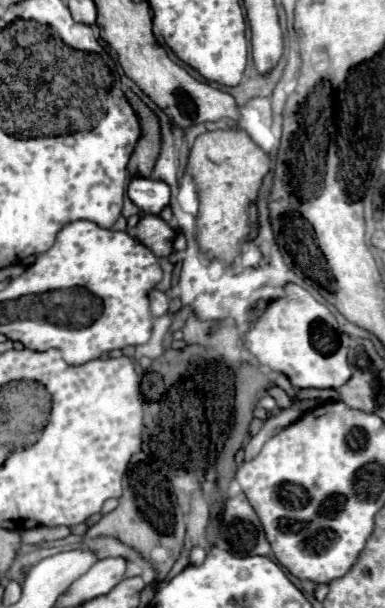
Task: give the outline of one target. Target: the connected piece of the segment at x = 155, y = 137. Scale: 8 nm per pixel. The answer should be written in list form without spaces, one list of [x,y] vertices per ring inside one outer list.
[[[128,92],[126,98],[132,104],[132,108],[136,110],[136,114],[140,116],[140,126],[142,126],[142,136],[138,140],[138,146],[132,154],[132,158],[130,158],[128,172],[136,178],[138,176],[150,178],[154,164],[160,156],[160,146],[162,146],[160,122],[158,122],[158,116],[134,92]]]

